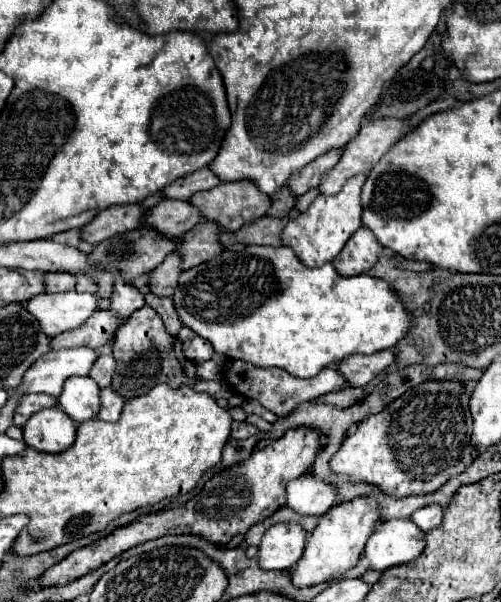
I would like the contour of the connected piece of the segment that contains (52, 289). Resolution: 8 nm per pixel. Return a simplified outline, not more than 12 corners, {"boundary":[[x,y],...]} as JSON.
{"boundary":[[49,273],[47,293],[63,293],[77,283],[68,273]]}

